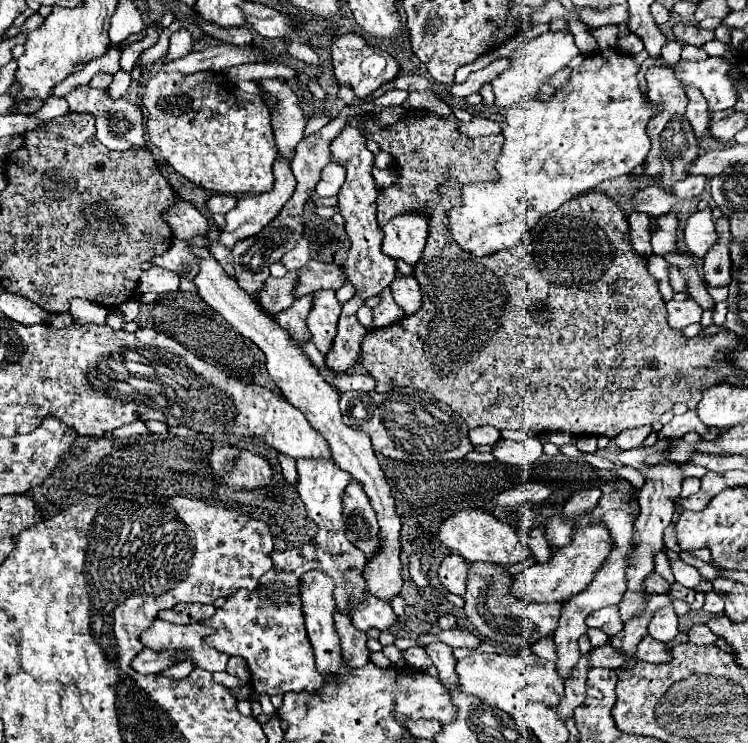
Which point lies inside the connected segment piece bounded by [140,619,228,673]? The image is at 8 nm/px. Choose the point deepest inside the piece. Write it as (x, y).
(160, 636)

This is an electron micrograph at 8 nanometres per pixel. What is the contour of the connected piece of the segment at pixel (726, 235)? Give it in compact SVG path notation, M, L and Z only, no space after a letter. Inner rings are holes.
M728 217L716 221L716 233L718 233L718 241L704 255L704 281L708 285L722 287L722 285L730 285L730 265L732 265L728 255L728 243L732 241Z

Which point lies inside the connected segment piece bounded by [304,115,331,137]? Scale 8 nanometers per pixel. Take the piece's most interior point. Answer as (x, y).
(316, 123)

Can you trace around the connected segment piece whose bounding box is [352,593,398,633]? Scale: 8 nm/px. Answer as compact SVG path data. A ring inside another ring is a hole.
M368 593L368 607L360 607L360 611L356 611L356 617L352 617L352 623L356 623L356 629L364 633L372 627L392 633L398 625L398 617L388 603L380 603L380 599L372 599Z

